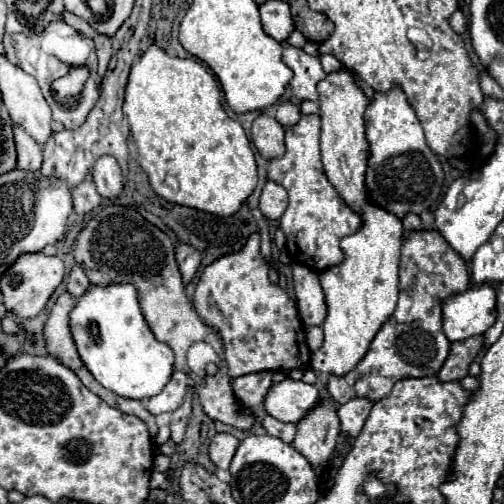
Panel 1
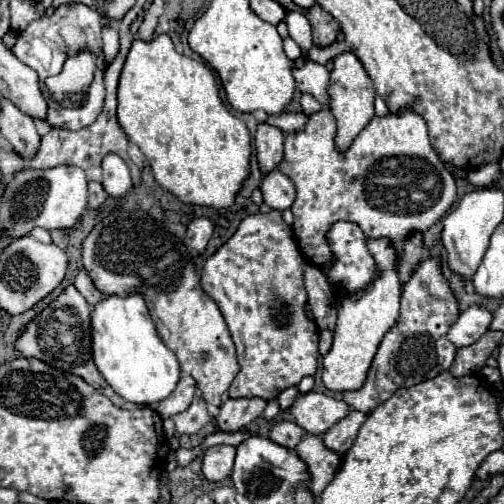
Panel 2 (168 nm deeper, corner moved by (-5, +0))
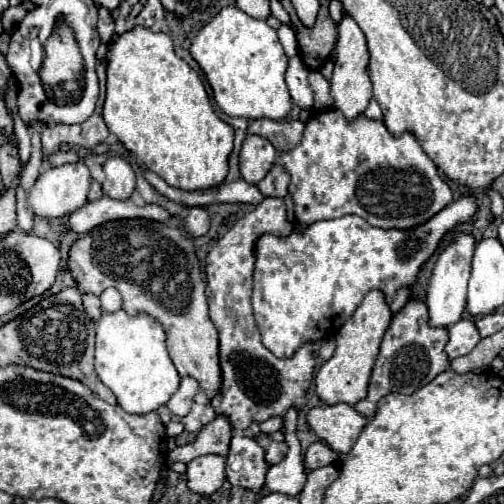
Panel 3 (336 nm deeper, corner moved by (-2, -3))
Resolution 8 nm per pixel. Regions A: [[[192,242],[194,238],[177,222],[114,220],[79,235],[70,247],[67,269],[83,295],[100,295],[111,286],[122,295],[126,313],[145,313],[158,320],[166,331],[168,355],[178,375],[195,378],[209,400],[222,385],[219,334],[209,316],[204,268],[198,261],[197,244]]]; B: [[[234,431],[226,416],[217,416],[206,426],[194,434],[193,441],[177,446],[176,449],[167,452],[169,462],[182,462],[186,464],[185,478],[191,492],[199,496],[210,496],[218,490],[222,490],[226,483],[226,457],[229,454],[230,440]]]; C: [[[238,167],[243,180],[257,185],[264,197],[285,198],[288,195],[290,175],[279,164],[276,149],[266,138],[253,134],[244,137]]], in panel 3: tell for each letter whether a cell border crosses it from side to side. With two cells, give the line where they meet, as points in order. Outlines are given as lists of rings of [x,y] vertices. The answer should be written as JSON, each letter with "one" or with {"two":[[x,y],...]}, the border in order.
{"A":"one","B":{"two":[[225,459],[216,453],[207,453],[194,457],[186,464]]},"C":{"two":[[277,162],[266,173],[257,184]]}}

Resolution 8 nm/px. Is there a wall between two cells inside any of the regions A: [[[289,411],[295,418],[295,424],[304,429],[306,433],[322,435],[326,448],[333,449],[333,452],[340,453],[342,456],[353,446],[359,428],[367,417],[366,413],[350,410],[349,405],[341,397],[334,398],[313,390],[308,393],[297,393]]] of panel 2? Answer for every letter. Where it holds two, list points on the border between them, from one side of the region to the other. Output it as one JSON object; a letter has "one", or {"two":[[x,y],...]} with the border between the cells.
{"A":{"two":[[350,410],[337,420],[322,436]]}}

